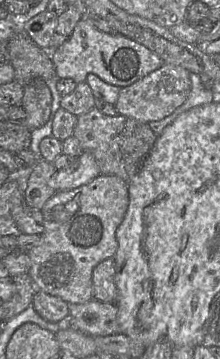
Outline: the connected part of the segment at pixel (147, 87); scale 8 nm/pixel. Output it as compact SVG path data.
M164 64L133 84L120 90L115 108L120 115L143 123L159 121L171 115L185 103L190 95L192 84L190 71L173 64Z

